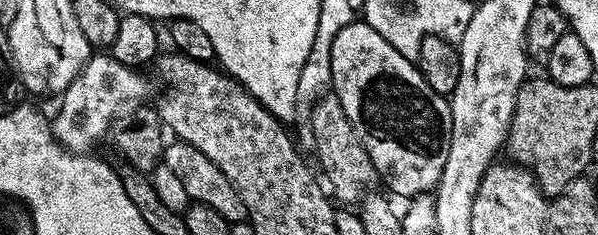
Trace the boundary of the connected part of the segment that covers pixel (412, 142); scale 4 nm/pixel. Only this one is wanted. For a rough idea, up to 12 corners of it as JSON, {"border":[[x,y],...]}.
{"border":[[372,25],[330,86],[391,196],[433,192],[449,98]]}

